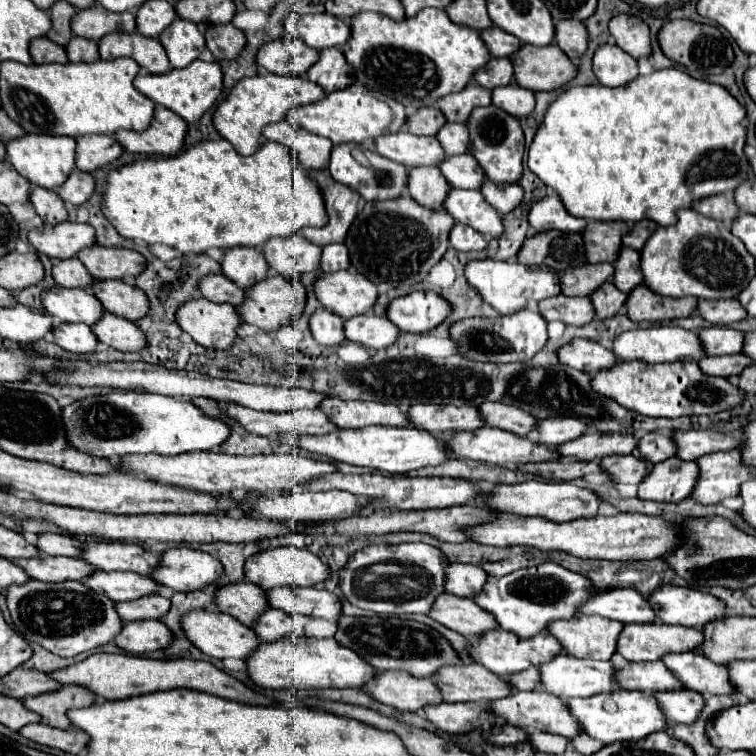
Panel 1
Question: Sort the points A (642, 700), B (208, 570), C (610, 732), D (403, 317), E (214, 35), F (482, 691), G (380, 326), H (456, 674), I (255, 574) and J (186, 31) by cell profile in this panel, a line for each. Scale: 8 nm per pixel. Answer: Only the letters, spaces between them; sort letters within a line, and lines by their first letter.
A C
B
D
E
F H
G
I
J

